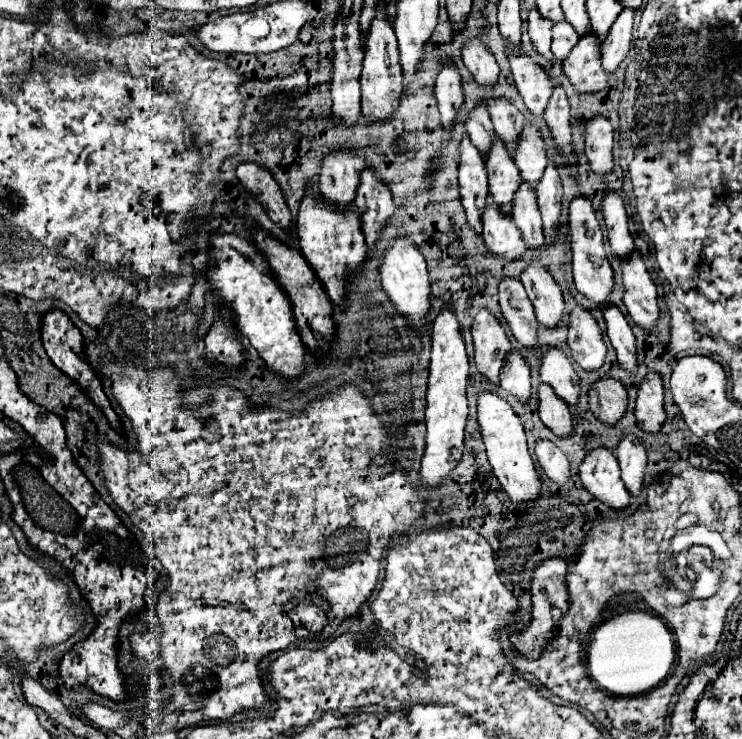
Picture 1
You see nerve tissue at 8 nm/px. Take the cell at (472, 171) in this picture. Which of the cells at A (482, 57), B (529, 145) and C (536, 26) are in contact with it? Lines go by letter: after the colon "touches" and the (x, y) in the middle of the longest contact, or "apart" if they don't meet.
A: apart
B: apart
C: apart

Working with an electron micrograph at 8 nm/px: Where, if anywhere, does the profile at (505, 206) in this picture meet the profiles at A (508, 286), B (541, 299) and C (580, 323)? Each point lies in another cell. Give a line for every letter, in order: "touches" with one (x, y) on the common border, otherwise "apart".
A: apart
B: apart
C: apart

